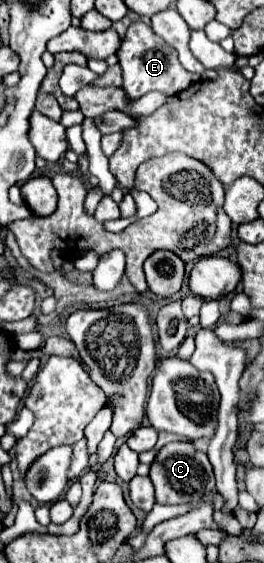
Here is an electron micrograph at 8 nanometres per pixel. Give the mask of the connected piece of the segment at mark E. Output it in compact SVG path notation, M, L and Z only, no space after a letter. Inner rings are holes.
M144 22L130 24L126 38L118 50L118 60L122 66L122 78L124 78L122 88L126 90L126 94L132 100L136 100L152 90L158 90L164 94L178 94L200 80L198 74L192 74L182 68L182 64L178 62L178 52L172 46L168 46L160 36L156 36L152 32L152 28Z

